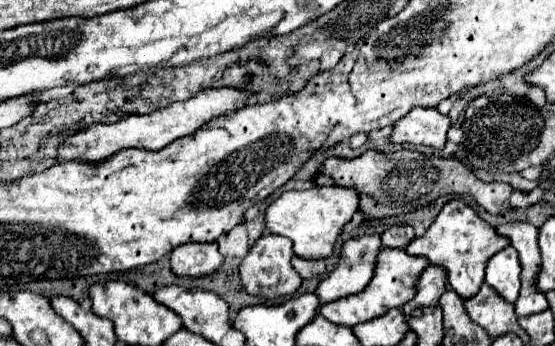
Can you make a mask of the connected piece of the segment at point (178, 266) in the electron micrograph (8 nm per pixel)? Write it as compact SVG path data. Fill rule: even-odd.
M184 243L172 251L172 273L178 277L210 275L222 265L224 257L218 253L218 243Z

